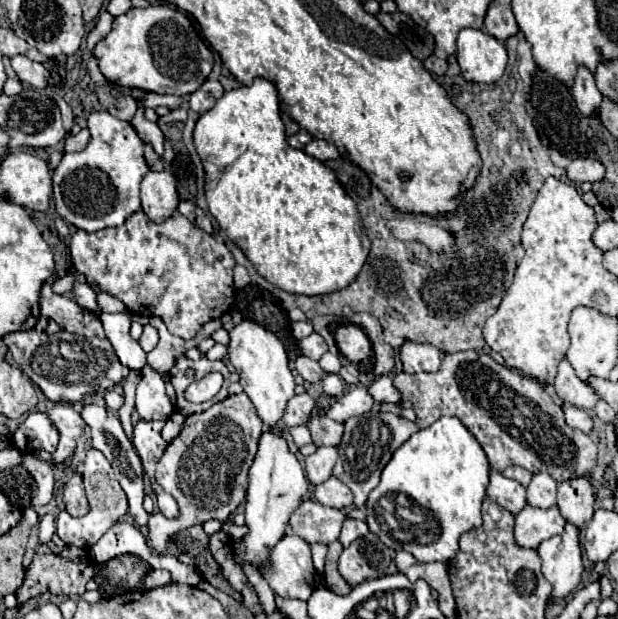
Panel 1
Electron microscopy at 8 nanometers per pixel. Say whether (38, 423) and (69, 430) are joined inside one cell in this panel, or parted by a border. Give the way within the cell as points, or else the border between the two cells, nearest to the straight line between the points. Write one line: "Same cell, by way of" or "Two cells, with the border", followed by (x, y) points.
Two cells, with the border (36, 454), (41, 452), (41, 450), (53, 453), (59, 443), (58, 430), (46, 413)

